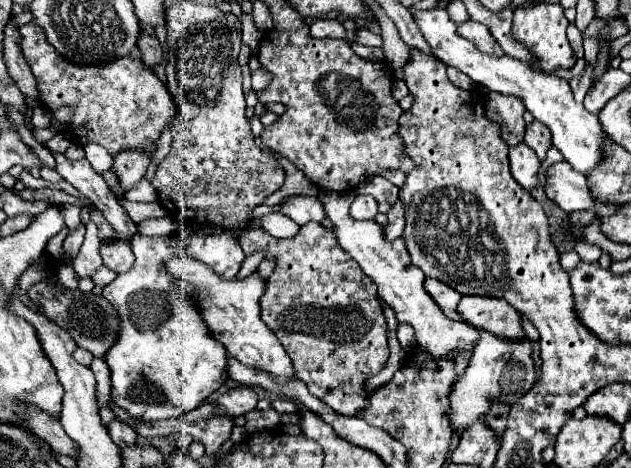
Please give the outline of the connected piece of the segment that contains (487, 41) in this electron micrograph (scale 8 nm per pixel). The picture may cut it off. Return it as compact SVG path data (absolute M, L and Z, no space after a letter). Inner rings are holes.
M467 21L467 23L459 25L459 35L465 35L465 39L469 39L471 43L475 43L475 47L479 51L485 51L485 53L497 55L497 57L503 55L503 49L499 47L499 43L491 35L491 31L487 27L483 27L481 23Z

